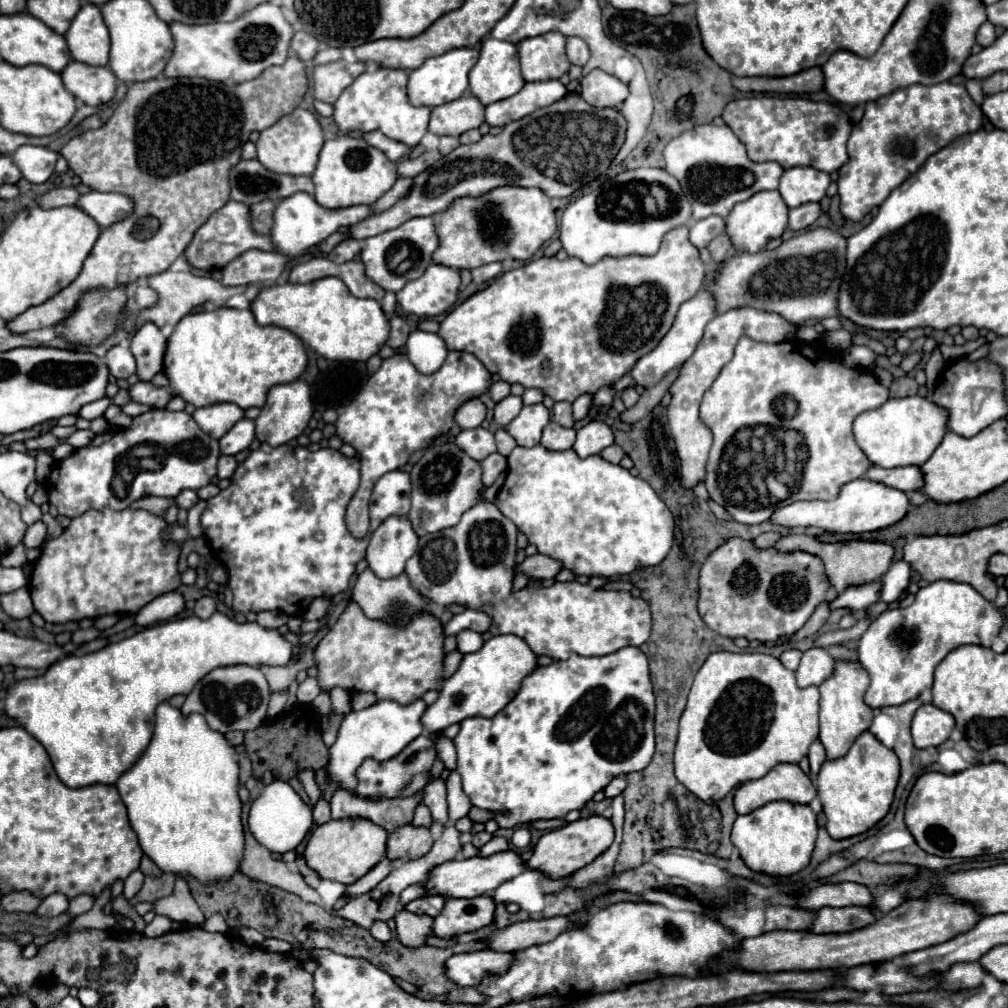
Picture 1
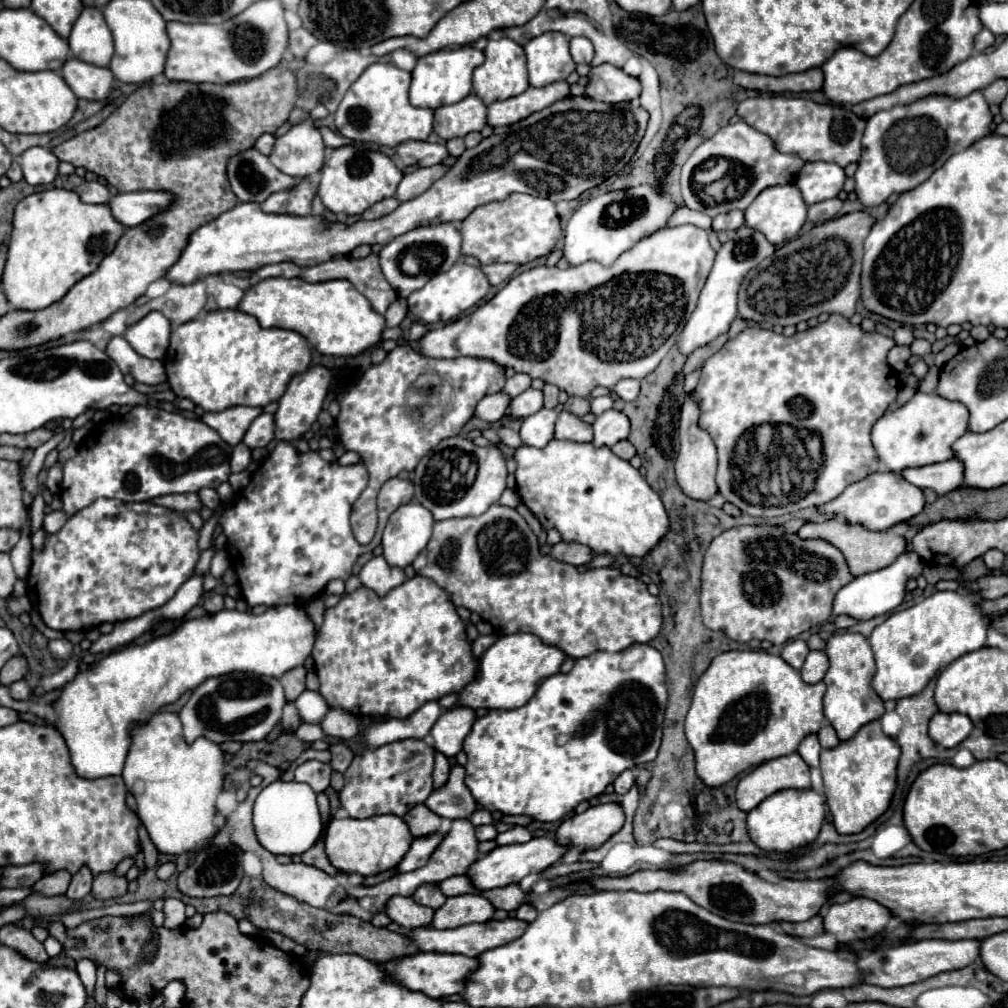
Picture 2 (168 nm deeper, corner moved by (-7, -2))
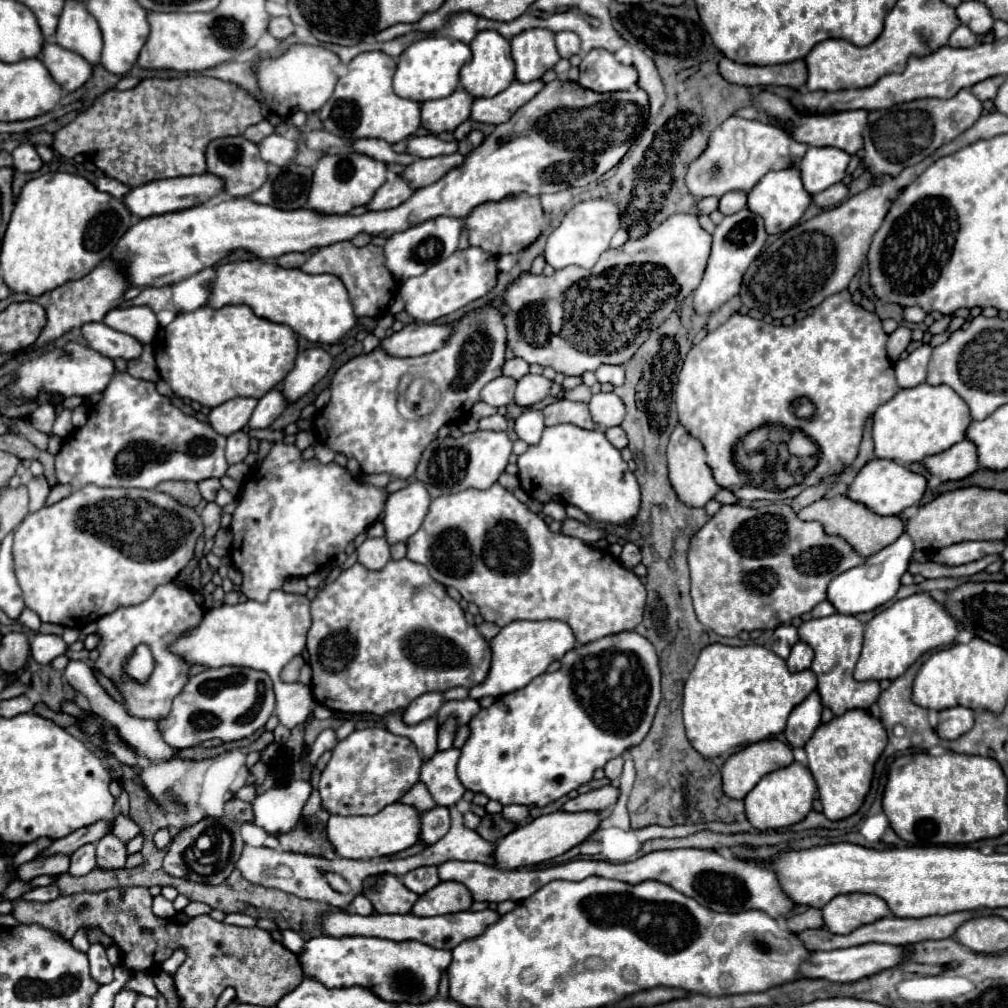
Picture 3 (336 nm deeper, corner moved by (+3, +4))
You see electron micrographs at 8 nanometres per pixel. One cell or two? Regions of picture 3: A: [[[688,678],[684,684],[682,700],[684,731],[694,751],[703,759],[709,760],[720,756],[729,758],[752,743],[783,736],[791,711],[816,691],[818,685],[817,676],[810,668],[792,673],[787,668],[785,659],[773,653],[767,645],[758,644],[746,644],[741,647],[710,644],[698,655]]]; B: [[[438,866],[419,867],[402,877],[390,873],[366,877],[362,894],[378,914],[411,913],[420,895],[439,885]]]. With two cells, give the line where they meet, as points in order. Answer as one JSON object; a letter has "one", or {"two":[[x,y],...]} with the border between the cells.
{"A":"one","B":{"two":[[400,877],[400,880],[409,889],[419,895]]}}

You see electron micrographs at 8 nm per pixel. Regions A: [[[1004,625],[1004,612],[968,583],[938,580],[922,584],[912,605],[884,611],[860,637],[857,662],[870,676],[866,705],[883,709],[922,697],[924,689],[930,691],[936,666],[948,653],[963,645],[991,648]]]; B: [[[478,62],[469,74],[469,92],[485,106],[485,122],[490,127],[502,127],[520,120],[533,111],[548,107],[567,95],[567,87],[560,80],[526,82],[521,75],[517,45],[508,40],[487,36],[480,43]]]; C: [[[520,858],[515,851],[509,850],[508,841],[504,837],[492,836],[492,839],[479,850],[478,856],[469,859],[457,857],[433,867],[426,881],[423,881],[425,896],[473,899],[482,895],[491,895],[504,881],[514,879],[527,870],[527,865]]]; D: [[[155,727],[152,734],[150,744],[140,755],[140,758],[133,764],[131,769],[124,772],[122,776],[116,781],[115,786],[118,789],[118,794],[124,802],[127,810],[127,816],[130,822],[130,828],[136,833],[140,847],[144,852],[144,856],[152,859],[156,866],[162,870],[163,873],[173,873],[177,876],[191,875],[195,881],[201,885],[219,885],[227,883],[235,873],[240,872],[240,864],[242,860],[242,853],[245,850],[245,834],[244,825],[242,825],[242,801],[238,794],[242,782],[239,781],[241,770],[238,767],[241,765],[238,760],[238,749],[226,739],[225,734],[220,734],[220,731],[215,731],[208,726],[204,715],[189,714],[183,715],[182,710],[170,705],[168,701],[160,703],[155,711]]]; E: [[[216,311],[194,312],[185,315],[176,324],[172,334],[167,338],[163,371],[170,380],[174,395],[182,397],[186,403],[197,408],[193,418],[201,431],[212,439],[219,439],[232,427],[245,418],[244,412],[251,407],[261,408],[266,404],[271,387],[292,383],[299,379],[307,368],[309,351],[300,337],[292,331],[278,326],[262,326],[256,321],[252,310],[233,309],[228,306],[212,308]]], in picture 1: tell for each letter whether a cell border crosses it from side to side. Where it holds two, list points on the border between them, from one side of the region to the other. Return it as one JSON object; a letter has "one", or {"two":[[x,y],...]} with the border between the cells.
{"A":"one","B":{"two":[[526,83],[514,94],[485,106]]},"C":{"two":[[508,850],[506,849],[488,856],[478,856]]},"D":"one","E":{"two":[[197,408],[216,402],[234,402],[245,409]]}}

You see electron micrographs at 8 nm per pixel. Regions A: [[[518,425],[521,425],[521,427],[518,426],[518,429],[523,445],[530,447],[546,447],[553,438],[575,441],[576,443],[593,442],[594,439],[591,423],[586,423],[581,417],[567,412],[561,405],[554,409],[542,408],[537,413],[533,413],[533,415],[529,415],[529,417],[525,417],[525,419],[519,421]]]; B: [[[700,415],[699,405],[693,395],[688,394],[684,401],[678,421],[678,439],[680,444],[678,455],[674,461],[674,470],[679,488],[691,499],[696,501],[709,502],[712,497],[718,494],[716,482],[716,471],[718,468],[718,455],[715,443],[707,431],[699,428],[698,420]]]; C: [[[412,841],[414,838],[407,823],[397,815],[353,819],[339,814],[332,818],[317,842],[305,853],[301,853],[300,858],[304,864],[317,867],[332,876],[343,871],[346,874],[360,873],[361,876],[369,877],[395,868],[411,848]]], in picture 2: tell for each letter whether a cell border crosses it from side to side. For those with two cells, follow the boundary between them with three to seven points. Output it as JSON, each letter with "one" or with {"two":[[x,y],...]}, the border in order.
{"A":{"two":[[563,407],[554,422],[554,437]]},"B":"one","C":{"two":[[325,829],[323,850],[326,853],[327,859],[339,871]]}}

